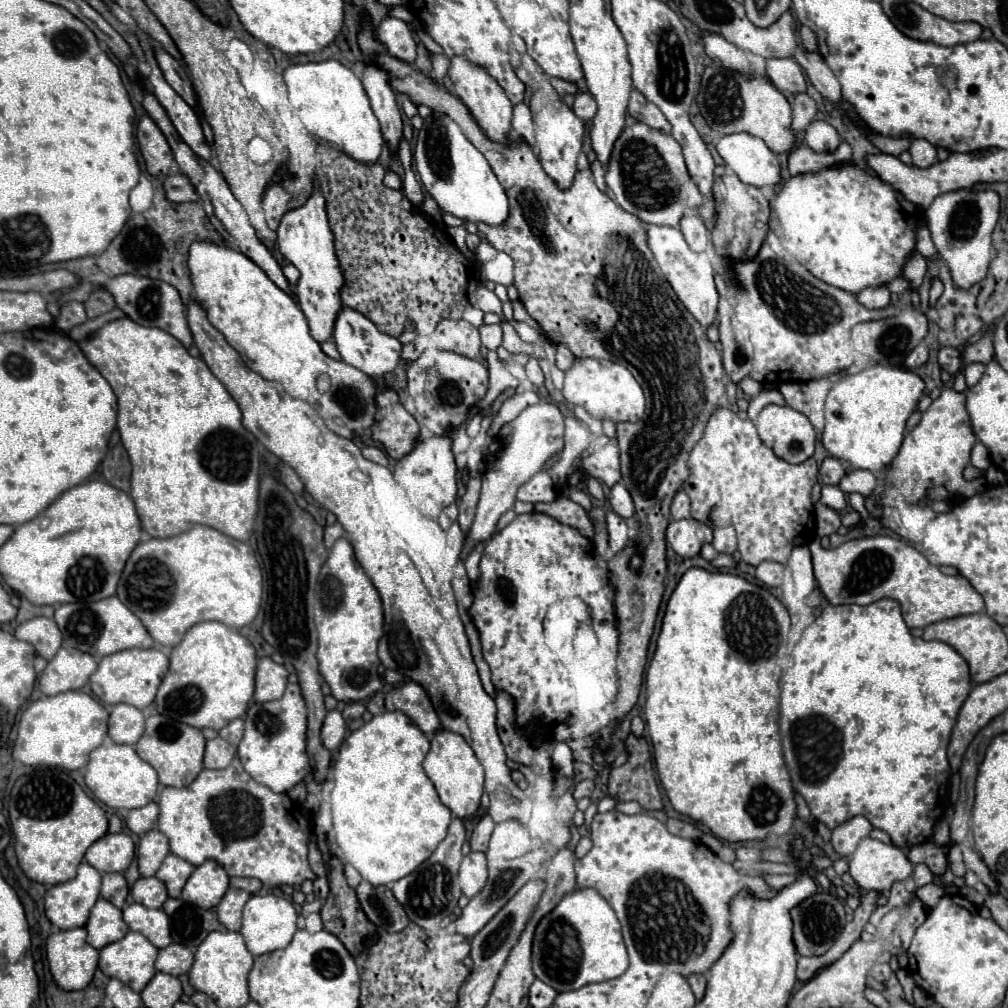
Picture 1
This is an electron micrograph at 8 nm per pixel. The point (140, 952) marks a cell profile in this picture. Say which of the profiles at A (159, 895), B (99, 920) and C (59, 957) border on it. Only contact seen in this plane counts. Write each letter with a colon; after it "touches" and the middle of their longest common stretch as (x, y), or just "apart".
A: apart
B: touches (114, 941)
C: touches (98, 959)

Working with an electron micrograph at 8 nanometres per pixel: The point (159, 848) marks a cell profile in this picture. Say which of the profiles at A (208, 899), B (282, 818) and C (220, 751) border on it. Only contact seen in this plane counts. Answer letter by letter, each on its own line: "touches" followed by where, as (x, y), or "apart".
A: apart
B: touches (167, 838)
C: apart

